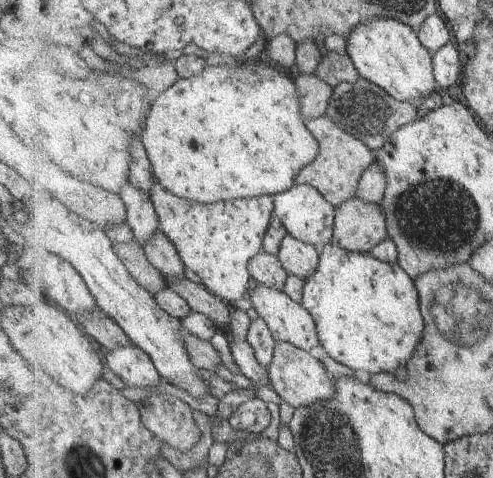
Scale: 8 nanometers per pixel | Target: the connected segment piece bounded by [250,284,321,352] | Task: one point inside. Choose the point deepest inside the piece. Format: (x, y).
(290, 322)

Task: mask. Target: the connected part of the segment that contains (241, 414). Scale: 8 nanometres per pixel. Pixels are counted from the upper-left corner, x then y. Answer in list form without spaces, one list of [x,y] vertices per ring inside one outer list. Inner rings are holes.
[[[255,397],[241,403],[239,408],[230,416],[229,421],[235,430],[259,434],[265,428],[269,428],[271,412],[263,400]]]

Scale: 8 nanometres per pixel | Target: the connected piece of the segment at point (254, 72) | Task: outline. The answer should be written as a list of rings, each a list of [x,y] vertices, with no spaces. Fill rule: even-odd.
[[[263,60],[259,62],[240,61],[233,67],[208,66],[205,72],[199,76],[193,76],[189,79],[179,78],[176,83],[168,89],[158,94],[156,101],[152,105],[151,115],[147,118],[147,125],[143,132],[140,133],[144,143],[149,161],[152,163],[154,176],[163,188],[193,202],[203,204],[213,204],[215,202],[225,202],[225,200],[235,200],[239,198],[261,198],[263,196],[275,197],[284,191],[290,190],[295,186],[295,178],[307,167],[317,160],[319,156],[319,142],[307,128],[307,122],[303,118],[301,98],[299,90],[295,84],[296,73],[284,73],[278,68],[267,64]]]

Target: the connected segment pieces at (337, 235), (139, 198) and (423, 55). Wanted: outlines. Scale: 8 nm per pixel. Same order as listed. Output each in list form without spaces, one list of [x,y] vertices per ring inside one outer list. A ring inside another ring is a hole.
[[[356,197],[337,208],[332,243],[349,252],[372,253],[388,238],[387,232],[381,205]]]
[[[127,183],[121,190],[121,199],[127,206],[128,226],[133,232],[133,240],[144,245],[160,229],[160,219],[152,197],[148,192]]]
[[[387,18],[371,20],[369,24],[361,24],[351,32],[346,41],[347,54],[360,77],[377,84],[395,100],[411,102],[417,108],[422,108],[423,100],[439,89],[433,54],[422,44],[417,31],[404,22]]]

